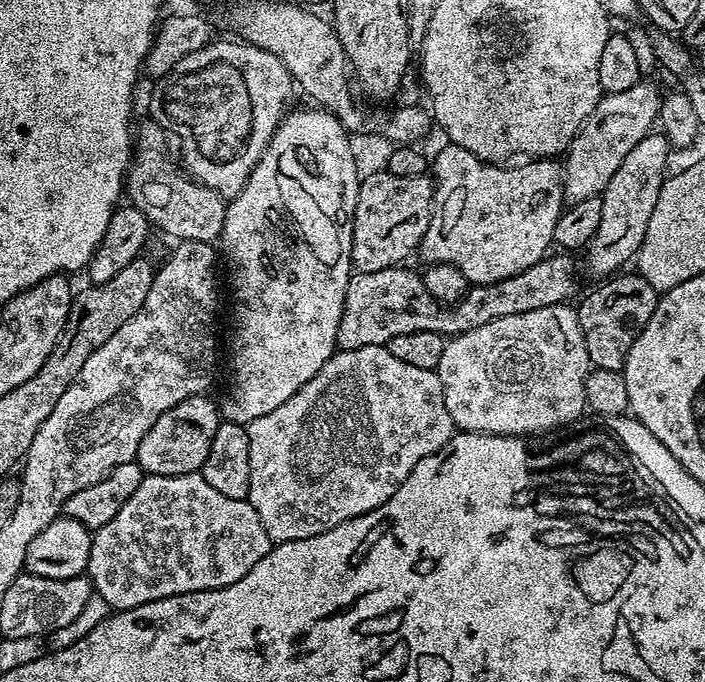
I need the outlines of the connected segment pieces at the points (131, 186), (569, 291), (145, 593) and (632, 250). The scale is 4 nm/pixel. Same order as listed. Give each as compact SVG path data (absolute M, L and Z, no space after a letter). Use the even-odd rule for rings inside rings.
M145 118L139 121L134 132L134 147L132 150L132 163L128 166L126 177L126 200L131 207L142 210L146 214L149 225L160 232L165 232L168 236L173 236L173 241L189 240L190 242L206 242L212 244L219 241L222 222L224 221L225 200L214 190L202 186L198 181L192 179L187 171L182 170L179 163L172 161L172 156L168 153L168 143L170 137L162 126L158 126L156 121Z
M549 254L539 260L534 266L522 270L520 274L514 274L508 278L502 278L500 282L489 284L474 284L468 289L468 293L457 304L440 304L434 298L430 298L423 279L412 272L407 272L407 267L397 266L386 270L374 270L373 272L356 272L348 277L342 316L338 322L338 334L336 335L337 349L361 348L362 346L374 346L375 344L388 345L390 338L398 338L398 334L418 334L418 330L430 330L437 332L439 336L451 338L461 336L463 332L478 330L478 326L486 326L498 318L506 318L510 314L526 314L526 310L542 310L542 306L554 306L571 301L571 296L576 292L576 264L568 254Z
M191 472L181 476L145 475L144 481L138 486L138 490L134 490L134 494L130 494L130 498L126 498L122 510L118 510L118 514L114 514L114 518L110 518L110 522L106 522L106 526L97 528L92 532L90 562L86 575L92 581L95 595L101 596L108 603L109 609L137 608L146 602L154 602L158 598L170 598L178 594L190 594L191 592L230 586L234 582L238 582L238 578L245 576L254 566L254 562L262 562L262 558L266 558L266 554L273 547L274 542L266 534L254 506L250 506L247 500L226 498L226 494L218 494L218 490L214 490L214 486L210 486L210 482L206 482L206 478L200 472Z
M653 130L642 138L626 154L622 166L618 166L614 178L610 178L610 186L602 193L602 222L598 222L598 230L583 253L588 268L596 278L608 278L619 273L624 263L631 261L642 246L642 238L646 238L646 226L650 222L650 214L654 214L654 205L658 203L658 194L666 179L664 167L668 164L670 145L664 133Z

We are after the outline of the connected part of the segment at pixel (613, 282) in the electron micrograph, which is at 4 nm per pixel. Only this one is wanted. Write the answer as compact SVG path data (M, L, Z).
M616 274L605 279L581 304L578 304L578 315L582 326L582 338L586 342L586 354L589 365L593 369L623 369L626 358L630 354L630 346L642 334L646 322L650 322L650 314L654 314L658 294L646 278L638 274L624 276Z

